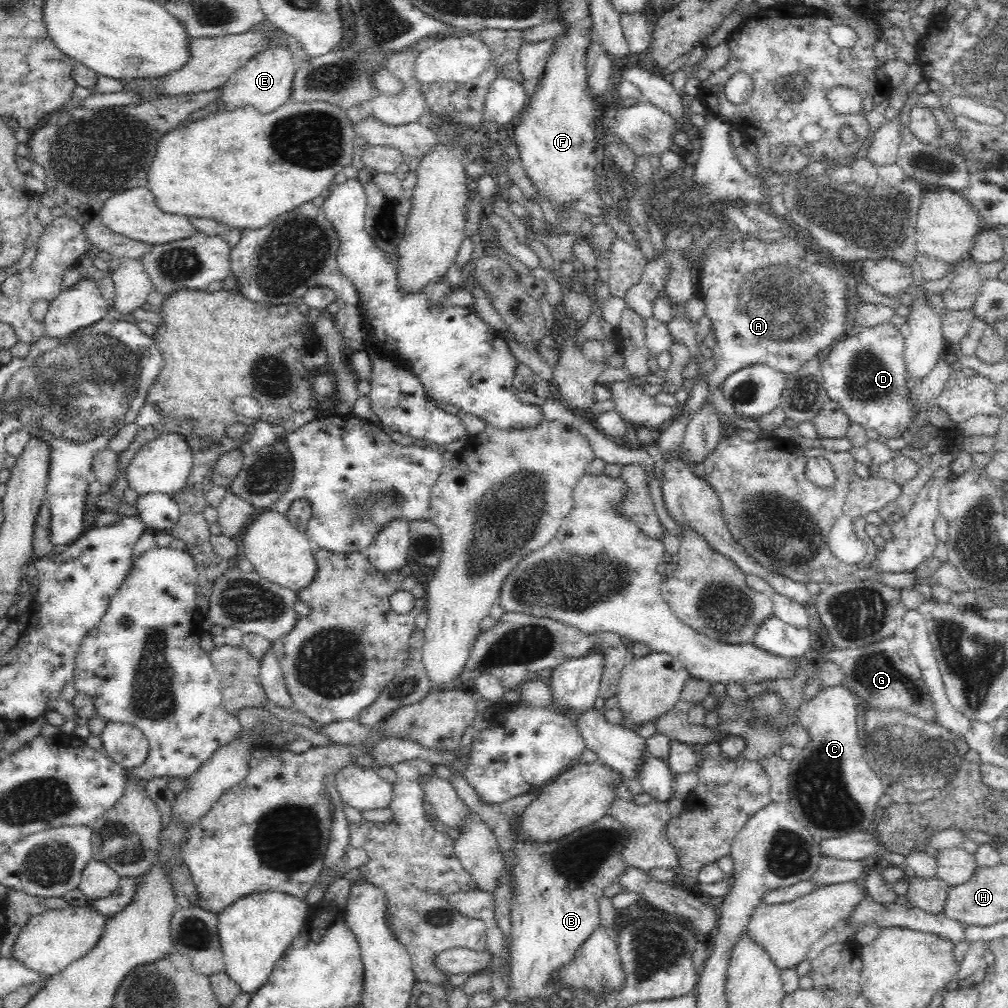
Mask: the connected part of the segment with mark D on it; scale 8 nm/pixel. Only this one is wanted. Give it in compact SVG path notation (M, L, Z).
M890 321L868 328L861 327L830 347L820 360L822 376L830 399L835 400L852 422L858 422L865 429L878 432L880 438L903 436L910 418L914 416L914 405L910 403L910 384L905 368L905 338Z

